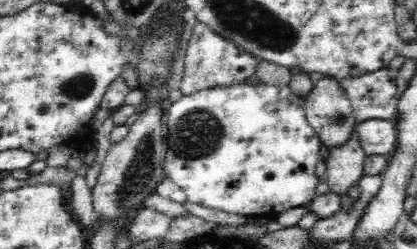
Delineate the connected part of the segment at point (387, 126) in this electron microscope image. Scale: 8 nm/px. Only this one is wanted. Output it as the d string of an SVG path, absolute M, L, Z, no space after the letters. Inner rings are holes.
M368 119L358 122L354 133L367 156L387 156L395 145L395 125L391 120Z

